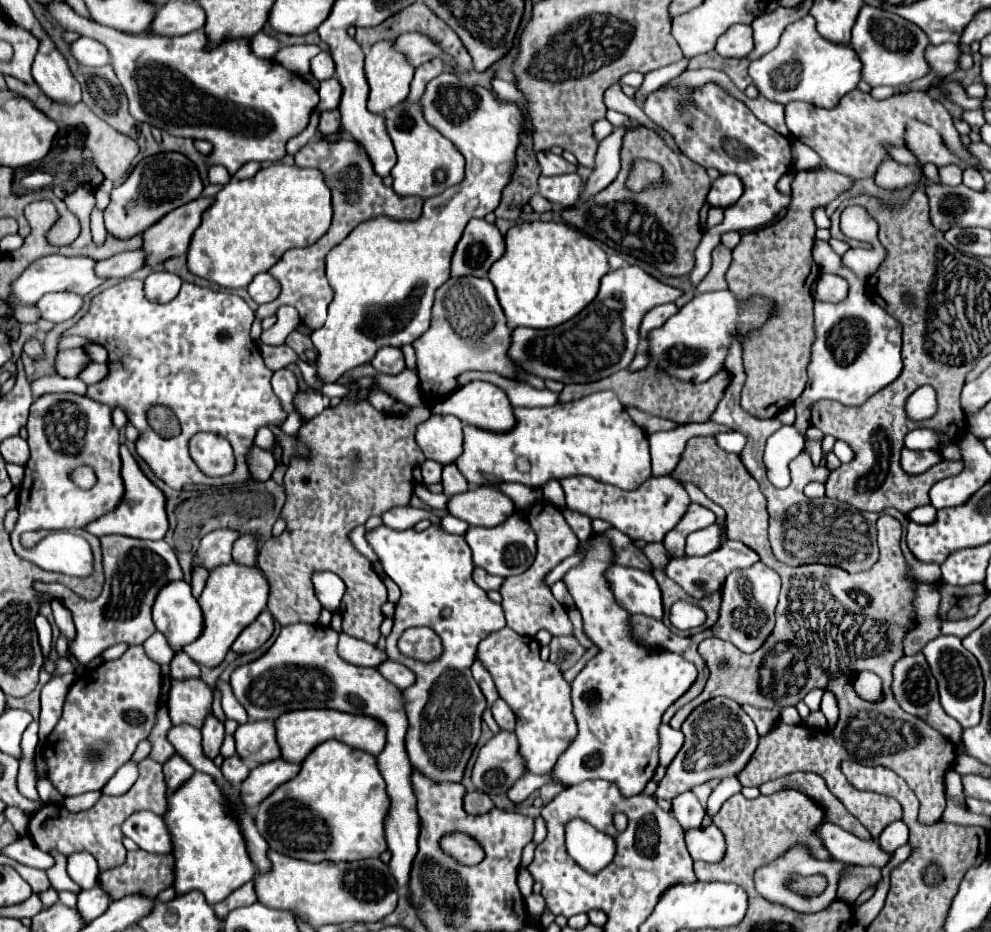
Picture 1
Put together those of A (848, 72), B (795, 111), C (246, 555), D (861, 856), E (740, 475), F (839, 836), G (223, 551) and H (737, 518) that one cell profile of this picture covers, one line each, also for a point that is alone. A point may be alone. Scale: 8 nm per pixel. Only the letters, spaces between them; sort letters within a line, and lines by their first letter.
A
B
C
D F
E H
G

